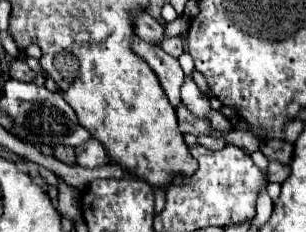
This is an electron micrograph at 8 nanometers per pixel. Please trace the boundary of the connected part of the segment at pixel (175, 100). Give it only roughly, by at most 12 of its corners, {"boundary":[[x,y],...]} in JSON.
{"boundary":[[139,40],[133,50],[159,76],[169,102],[181,104],[185,80],[177,58]]}

